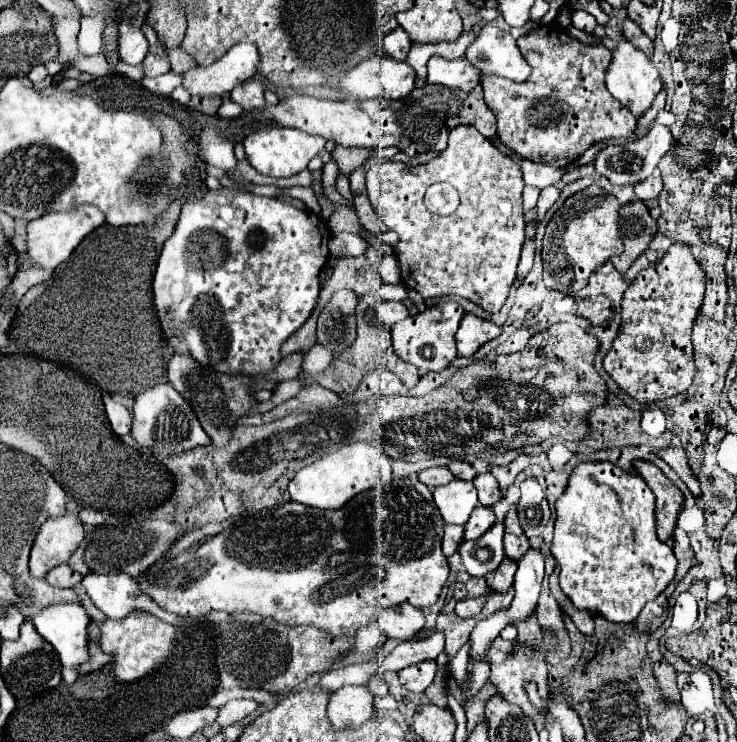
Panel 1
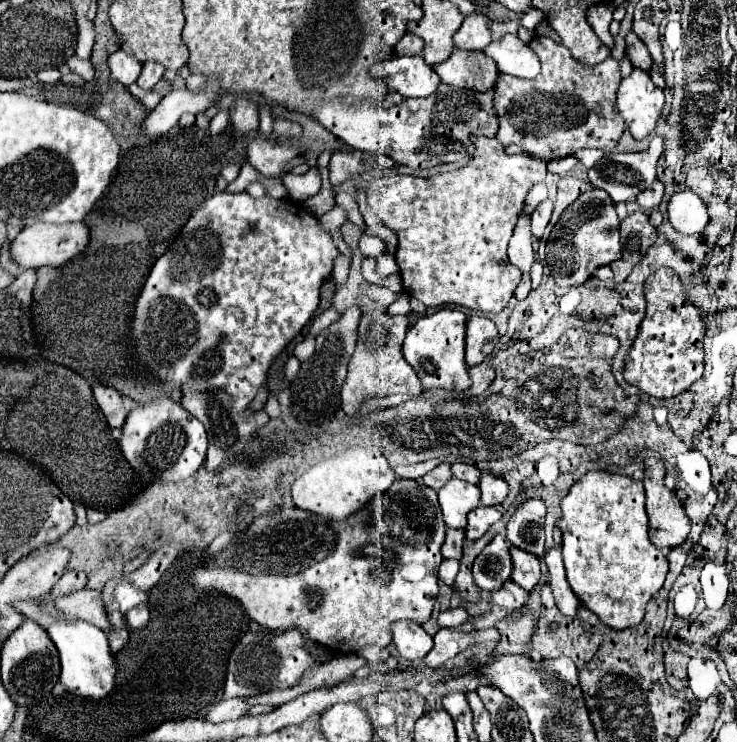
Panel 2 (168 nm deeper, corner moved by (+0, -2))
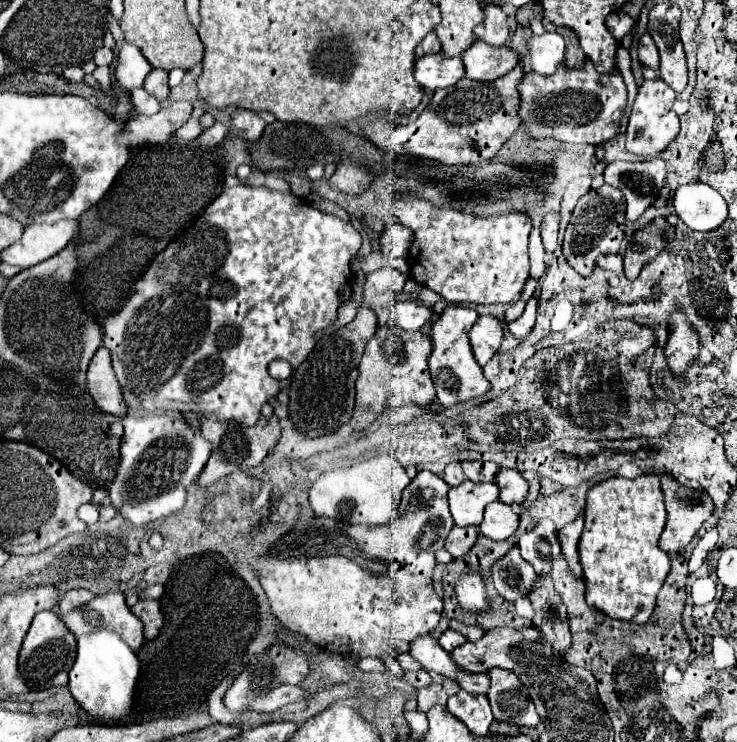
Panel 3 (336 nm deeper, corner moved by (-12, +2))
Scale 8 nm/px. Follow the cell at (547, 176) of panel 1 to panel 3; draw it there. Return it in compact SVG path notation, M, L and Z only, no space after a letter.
M534 227L530 233L530 277L532 279L540 279L544 275L544 245L542 245L542 237L540 237L540 229Z

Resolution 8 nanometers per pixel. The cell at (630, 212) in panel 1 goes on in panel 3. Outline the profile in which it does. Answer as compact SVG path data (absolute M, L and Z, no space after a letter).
M656 217L642 229L636 229L626 245L624 255L624 273L628 281L634 281L640 275L642 267L652 261L672 239L674 227L664 217Z

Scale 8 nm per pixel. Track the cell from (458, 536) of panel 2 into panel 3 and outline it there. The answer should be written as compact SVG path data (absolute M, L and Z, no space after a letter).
M454 525L448 539L446 539L446 551L452 553L456 559L464 557L472 545L476 543L478 537L478 529L476 527L458 527Z

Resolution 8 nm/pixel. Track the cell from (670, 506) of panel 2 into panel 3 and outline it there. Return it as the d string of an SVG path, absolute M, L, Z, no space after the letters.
M662 475L660 481L662 481L662 491L664 491L664 503L666 503L668 521L666 521L666 527L664 527L664 533L662 533L658 545L666 553L682 551L696 537L696 533L700 531L702 523L712 515L714 505L712 505L712 499L702 489L680 485L674 477L668 477L668 475Z

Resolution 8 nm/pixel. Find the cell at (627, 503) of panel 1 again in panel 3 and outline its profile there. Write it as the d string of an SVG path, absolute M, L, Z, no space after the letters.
M640 475L636 479L626 477L610 477L592 485L586 493L586 509L584 509L584 531L580 537L578 553L580 565L584 569L584 583L586 583L586 601L600 611L604 611L612 619L632 621L632 623L646 623L654 611L656 595L664 585L664 579L670 573L670 559L658 547L658 539L664 531L666 511L664 499L660 489L658 475Z

